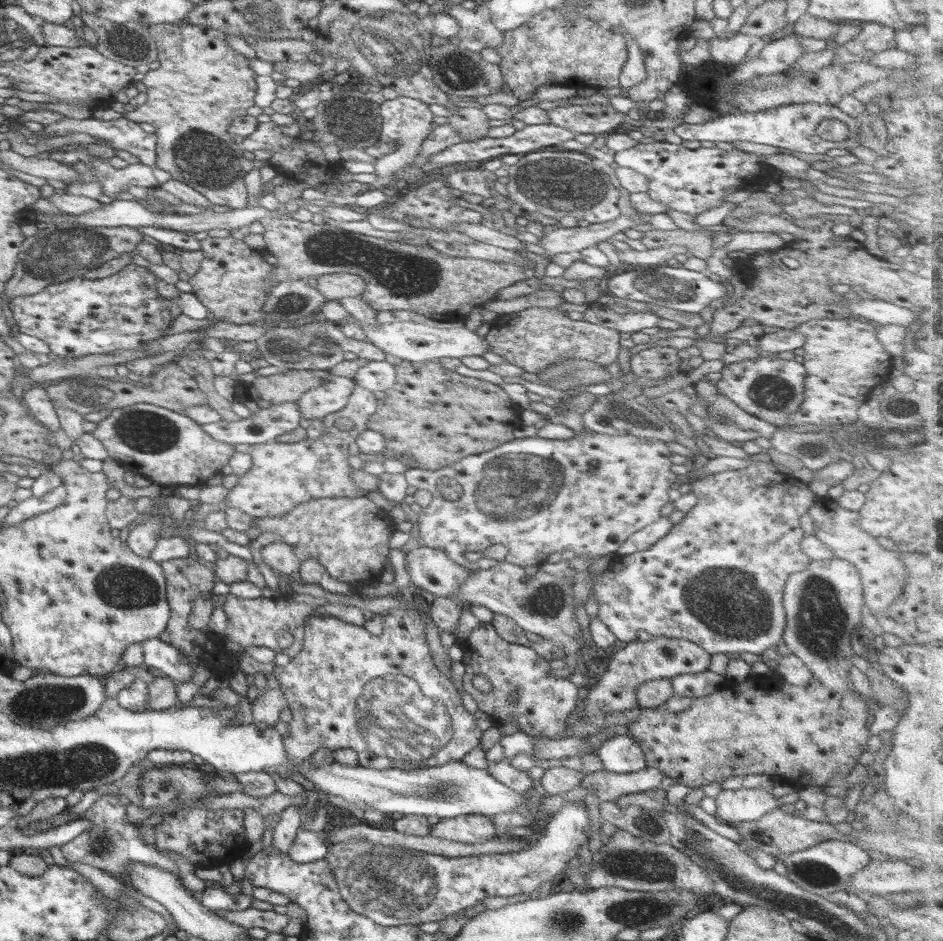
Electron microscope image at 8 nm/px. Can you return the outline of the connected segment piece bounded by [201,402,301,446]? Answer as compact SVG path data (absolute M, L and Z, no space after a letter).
M293 402L259 408L249 417L227 422L219 420L213 424L203 424L205 434L217 442L235 444L263 444L274 441L275 436L291 432L299 427L299 408Z

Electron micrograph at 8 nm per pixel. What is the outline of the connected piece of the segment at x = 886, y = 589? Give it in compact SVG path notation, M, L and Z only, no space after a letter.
M820 497L817 503L813 503L807 512L813 521L813 534L832 554L833 557L849 561L857 570L860 578L865 613L879 613L903 590L903 584L907 582L907 572L903 568L903 562L899 562L898 554L883 550L871 535L863 532L858 523L858 512L841 508L829 497Z

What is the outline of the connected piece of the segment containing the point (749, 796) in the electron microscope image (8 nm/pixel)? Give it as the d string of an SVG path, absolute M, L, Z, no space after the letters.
M753 786L723 790L714 799L717 820L727 824L759 820L765 813L780 807L771 793Z

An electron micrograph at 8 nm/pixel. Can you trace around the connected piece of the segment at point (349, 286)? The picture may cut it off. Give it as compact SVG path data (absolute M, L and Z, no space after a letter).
M334 273L317 277L316 290L329 301L340 298L360 297L364 290L363 280L353 274Z

